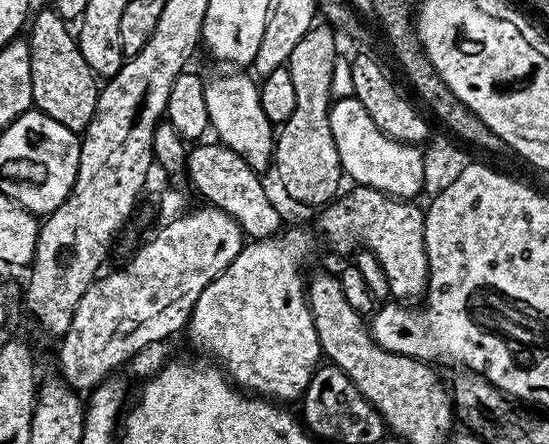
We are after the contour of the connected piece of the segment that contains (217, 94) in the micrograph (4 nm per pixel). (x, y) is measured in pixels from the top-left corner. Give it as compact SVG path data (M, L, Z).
M232 71L221 77L207 78L204 94L206 95L206 115L211 132L216 132L215 140L225 145L230 151L242 155L246 163L254 170L263 171L273 164L274 122L266 119L262 111L259 84L247 77L247 72Z

